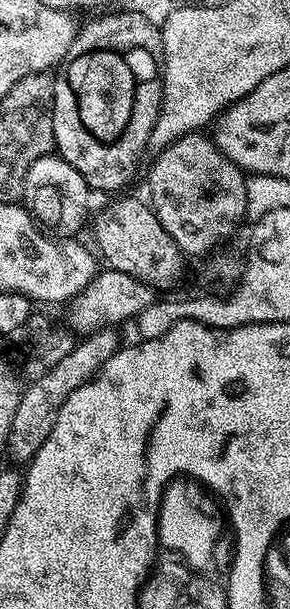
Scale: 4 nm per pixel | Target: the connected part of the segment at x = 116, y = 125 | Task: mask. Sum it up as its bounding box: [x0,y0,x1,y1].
[67,50,137,142]

